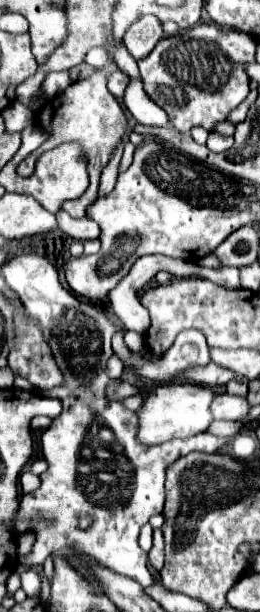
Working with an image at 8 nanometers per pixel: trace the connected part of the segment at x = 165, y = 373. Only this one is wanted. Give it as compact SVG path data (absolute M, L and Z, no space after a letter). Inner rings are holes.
M200 330L180 332L178 338L174 340L174 344L156 362L148 362L144 356L132 354L122 340L122 332L114 334L112 348L124 364L132 366L140 376L156 380L156 382L170 382L170 380L174 380L174 374L178 374L190 366L204 366L210 362L208 344Z

